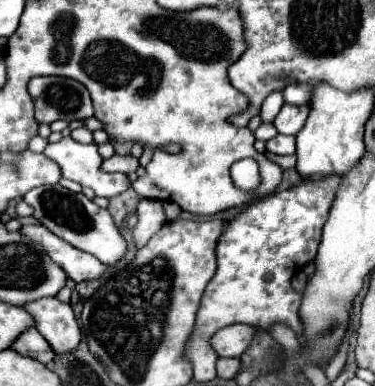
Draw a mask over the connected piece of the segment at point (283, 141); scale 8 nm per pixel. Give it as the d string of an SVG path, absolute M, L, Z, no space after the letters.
M278 134L266 142L266 150L272 154L294 154L294 136Z

